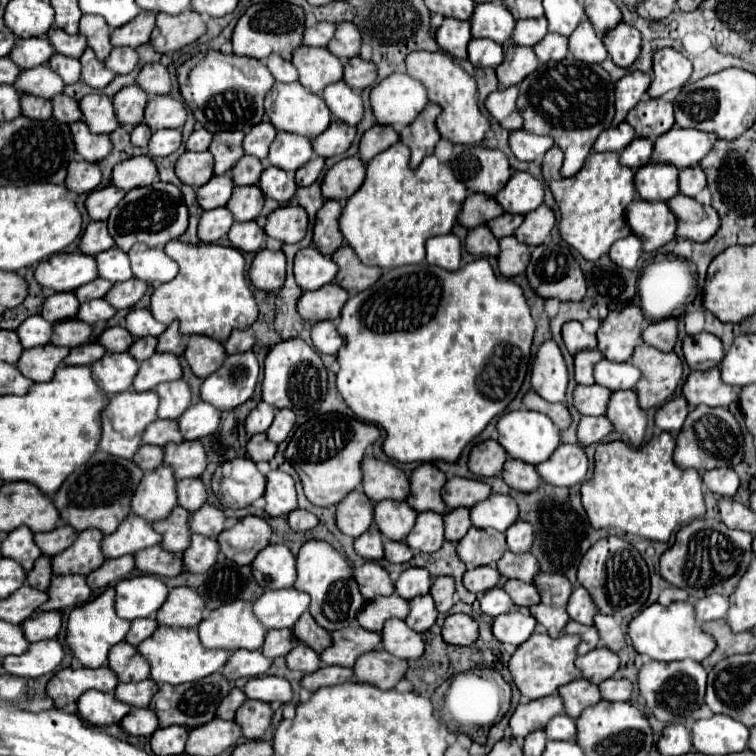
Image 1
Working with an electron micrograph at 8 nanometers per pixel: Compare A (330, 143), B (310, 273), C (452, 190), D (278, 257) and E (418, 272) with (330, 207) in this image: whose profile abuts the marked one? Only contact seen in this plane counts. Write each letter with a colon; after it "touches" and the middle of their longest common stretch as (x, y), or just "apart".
A: apart
B: touches (321, 251)
C: touches (339, 224)
D: apart
E: apart

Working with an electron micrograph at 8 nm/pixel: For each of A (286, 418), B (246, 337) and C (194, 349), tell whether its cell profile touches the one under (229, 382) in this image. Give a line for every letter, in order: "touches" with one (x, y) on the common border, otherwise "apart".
A: apart
B: touches (239, 352)
C: touches (217, 369)

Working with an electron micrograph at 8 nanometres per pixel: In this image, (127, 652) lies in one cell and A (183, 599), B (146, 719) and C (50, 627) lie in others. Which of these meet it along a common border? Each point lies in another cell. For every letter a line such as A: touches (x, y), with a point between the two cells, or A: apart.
A: apart
B: apart
C: apart

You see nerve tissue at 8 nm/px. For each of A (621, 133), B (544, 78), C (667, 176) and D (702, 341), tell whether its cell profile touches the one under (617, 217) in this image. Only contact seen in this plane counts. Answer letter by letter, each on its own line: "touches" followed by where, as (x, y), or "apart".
A: touches (606, 151)
B: touches (563, 159)
C: touches (635, 184)
D: apart

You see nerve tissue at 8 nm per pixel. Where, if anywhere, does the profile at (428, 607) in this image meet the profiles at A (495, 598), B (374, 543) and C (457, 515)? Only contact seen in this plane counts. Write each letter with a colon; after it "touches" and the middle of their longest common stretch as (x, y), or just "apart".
A: apart
B: apart
C: apart

